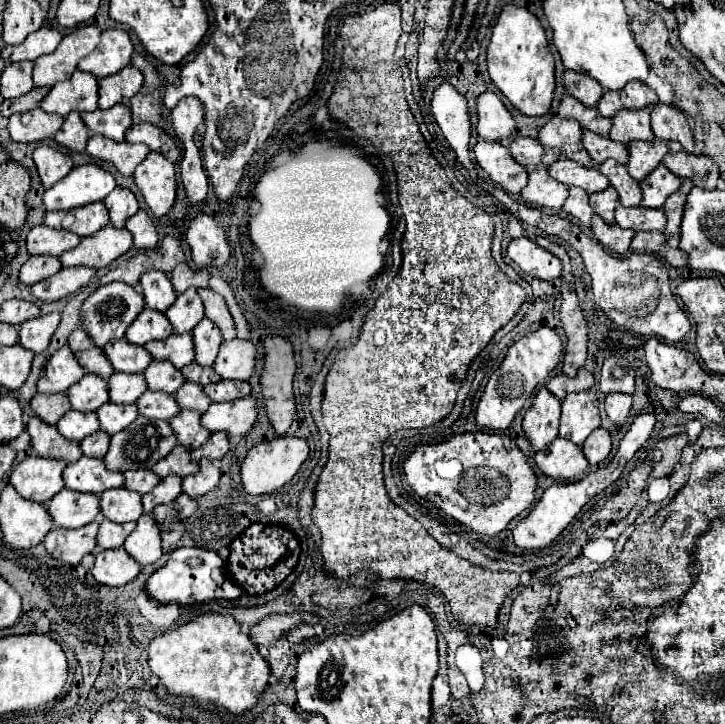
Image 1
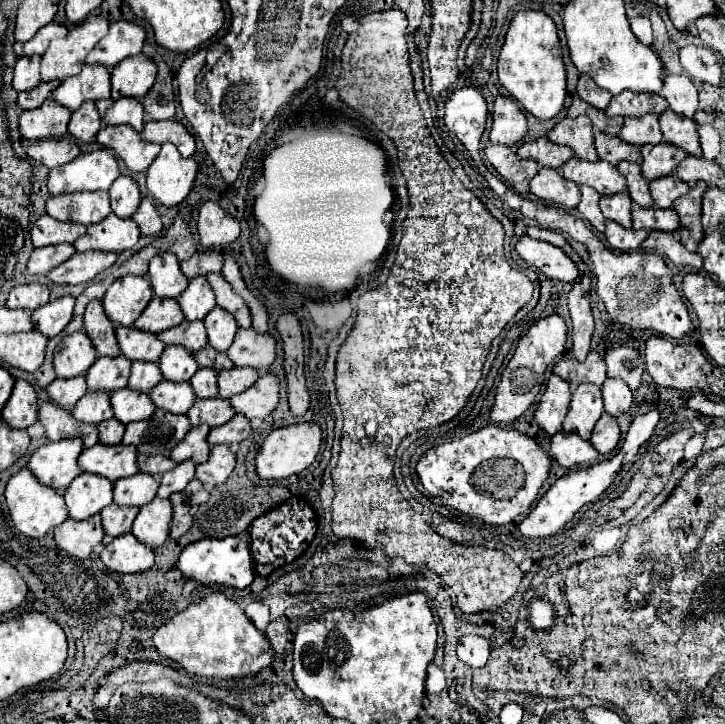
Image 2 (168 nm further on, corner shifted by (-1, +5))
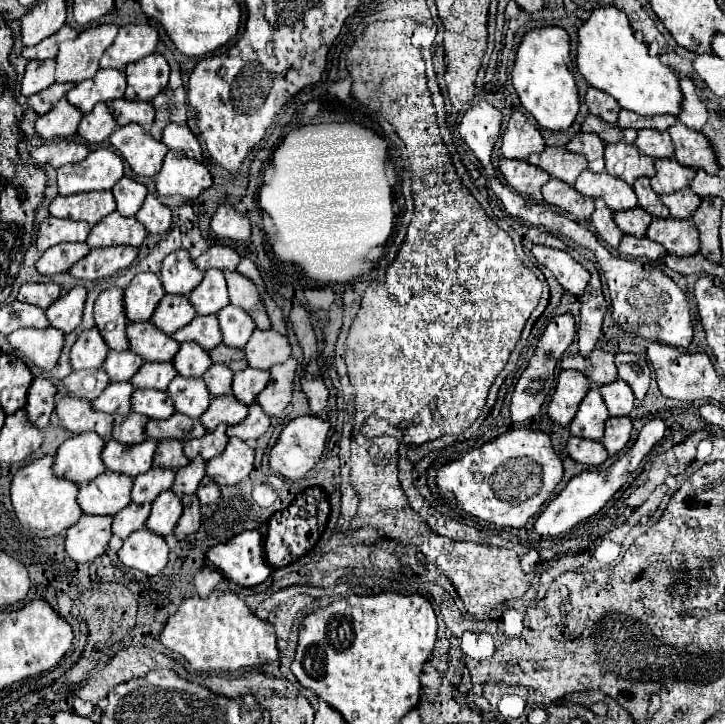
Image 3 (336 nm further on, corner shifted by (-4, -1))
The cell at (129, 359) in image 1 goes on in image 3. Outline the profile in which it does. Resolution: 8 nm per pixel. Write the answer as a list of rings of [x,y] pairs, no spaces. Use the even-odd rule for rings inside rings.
[[[128,322],[128,338],[130,348],[150,362],[170,362],[180,348],[172,336],[160,332],[152,322]]]

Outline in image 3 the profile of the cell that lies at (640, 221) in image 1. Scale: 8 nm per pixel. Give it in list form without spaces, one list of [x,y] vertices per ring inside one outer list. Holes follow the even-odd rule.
[[[672,216],[654,218],[646,236],[662,244],[674,256],[690,256],[700,248],[698,230],[694,228],[694,224],[690,224],[690,220],[678,220]]]

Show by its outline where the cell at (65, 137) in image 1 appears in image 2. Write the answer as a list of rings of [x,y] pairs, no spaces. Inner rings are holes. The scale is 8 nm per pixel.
[[[83,102],[81,108],[71,114],[67,128],[69,128],[69,134],[75,136],[77,140],[91,142],[101,128],[101,118],[95,108],[95,102]]]

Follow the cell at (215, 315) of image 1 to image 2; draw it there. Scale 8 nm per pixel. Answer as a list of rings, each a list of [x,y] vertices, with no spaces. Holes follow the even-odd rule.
[[[209,274],[207,276],[215,298],[217,298],[217,306],[221,306],[223,310],[227,310],[235,320],[239,328],[249,328],[251,326],[251,314],[249,308],[245,306],[245,302],[233,292],[233,288],[223,280],[221,274]]]

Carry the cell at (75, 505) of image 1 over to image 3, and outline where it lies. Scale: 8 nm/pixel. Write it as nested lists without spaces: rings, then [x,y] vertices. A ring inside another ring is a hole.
[[[106,470],[102,476],[90,480],[80,488],[78,504],[82,506],[84,514],[114,516],[132,502],[130,500],[132,486],[134,486],[132,476],[122,476],[120,472]]]

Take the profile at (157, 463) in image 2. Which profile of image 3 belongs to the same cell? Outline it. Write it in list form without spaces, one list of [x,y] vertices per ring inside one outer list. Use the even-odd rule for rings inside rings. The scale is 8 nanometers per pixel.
[[[162,440],[162,444],[158,444],[158,450],[154,454],[154,466],[178,470],[188,462],[190,460],[186,458],[184,444],[180,440]]]

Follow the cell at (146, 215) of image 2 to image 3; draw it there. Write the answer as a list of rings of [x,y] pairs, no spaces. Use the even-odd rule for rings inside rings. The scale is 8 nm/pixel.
[[[148,194],[142,208],[136,212],[136,220],[144,224],[150,234],[164,234],[170,228],[172,214],[164,204],[158,202],[158,198]]]

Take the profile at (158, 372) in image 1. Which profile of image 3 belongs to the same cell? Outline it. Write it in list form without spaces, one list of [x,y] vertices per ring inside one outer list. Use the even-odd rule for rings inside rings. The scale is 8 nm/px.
[[[184,342],[172,362],[180,376],[192,376],[192,378],[202,376],[212,366],[210,354],[200,344],[194,342]]]

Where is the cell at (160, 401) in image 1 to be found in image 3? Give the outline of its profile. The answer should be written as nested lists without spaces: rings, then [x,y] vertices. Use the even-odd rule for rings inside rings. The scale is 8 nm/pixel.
[[[176,376],[168,386],[168,394],[174,400],[176,410],[190,418],[202,416],[210,406],[210,392],[202,378],[190,380],[186,376]]]

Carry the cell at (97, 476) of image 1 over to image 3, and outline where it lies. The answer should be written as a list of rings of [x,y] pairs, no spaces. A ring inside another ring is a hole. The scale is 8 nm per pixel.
[[[116,440],[106,442],[106,448],[102,452],[102,460],[108,470],[130,474],[136,478],[138,474],[144,474],[152,468],[152,456],[158,444],[154,440],[144,440],[140,444],[118,444]]]

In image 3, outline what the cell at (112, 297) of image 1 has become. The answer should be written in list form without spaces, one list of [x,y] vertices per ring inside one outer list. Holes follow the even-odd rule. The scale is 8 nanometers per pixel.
[[[140,272],[132,278],[130,286],[124,292],[126,316],[130,322],[146,322],[154,314],[158,302],[164,298],[162,280],[158,274]]]

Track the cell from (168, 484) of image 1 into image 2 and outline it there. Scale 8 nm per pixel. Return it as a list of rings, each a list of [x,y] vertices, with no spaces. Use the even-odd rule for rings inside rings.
[[[185,460],[185,462],[177,464],[173,470],[169,470],[167,474],[161,476],[157,496],[169,498],[169,494],[181,492],[193,478],[195,478],[195,464],[191,460]]]

